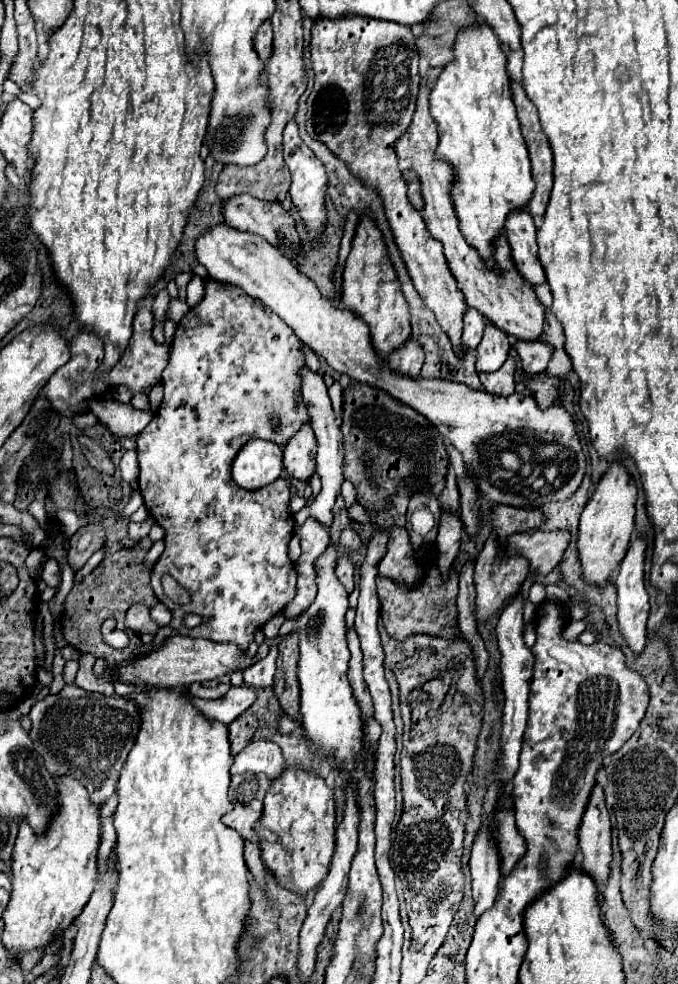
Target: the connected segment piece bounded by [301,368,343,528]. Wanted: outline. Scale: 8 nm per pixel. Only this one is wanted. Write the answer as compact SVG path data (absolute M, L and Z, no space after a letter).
M307 368L301 372L303 378L303 400L307 402L307 410L311 416L311 428L317 438L317 476L321 480L321 492L315 498L315 502L309 506L309 516L315 518L321 526L331 528L333 524L333 506L341 492L343 482L343 442L341 442L341 430L335 422L335 412L331 408L331 400L327 396L327 386L319 374L309 372Z

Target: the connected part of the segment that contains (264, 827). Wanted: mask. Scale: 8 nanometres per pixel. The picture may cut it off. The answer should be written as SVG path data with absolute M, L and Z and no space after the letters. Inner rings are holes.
M287 766L281 776L271 780L271 788L265 796L265 808L261 818L255 824L255 832L259 834L259 846L265 866L275 874L277 882L297 894L307 894L317 888L329 870L333 850L335 850L335 800L333 788L325 784L323 778L313 776L297 766Z

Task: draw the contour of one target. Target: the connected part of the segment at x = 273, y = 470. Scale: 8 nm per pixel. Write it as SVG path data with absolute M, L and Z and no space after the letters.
M267 440L247 442L233 460L233 480L245 490L275 482L283 470L283 450Z

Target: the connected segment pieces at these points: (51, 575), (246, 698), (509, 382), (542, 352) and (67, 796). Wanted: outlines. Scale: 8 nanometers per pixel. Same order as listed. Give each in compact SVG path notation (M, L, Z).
M47 560L45 568L43 568L43 574L41 574L41 580L43 580L47 586L55 588L55 594L59 592L61 576L59 576L59 564L57 564L55 560Z
M241 684L237 688L231 688L223 698L219 700L201 700L201 698L193 698L195 706L207 716L207 718L213 718L213 720L219 720L219 722L225 722L225 724L231 724L233 720L237 720L247 708L253 706L257 698L257 692L255 688L247 686L247 684Z
M507 358L507 362L491 374L481 374L479 380L485 388L485 392L493 396L509 396L515 392L515 380L513 380L513 370L515 370L515 360Z
M523 340L513 342L513 350L517 352L519 362L521 362L521 370L525 374L545 372L547 364L555 352L551 346L547 346L543 342L523 342Z
M71 776L59 778L59 816L55 816L55 824L43 832L43 836L35 834L33 828L23 820L19 822L19 834L13 846L13 866L11 866L11 902L5 910L5 932L3 932L3 944L11 950L15 950L15 958L19 954L33 950L35 946L49 946L67 926L73 924L77 914L83 910L83 904L87 904L95 882L97 882L97 850L99 850L99 810L91 804L91 798L87 796L87 790L73 780Z

